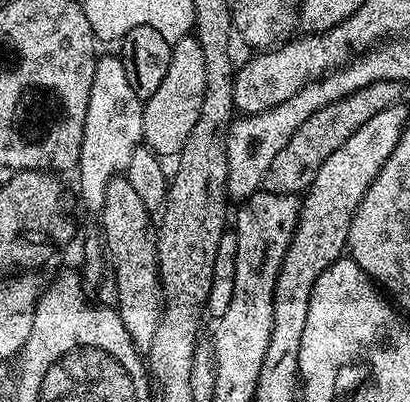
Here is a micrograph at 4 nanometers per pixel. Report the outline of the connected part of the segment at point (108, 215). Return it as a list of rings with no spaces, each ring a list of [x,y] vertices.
[[[126,175],[112,178],[105,187],[102,240],[109,254],[109,265],[115,268],[115,289],[119,292],[117,312],[125,323],[133,343],[146,351],[157,335],[159,321],[163,317],[163,289],[159,285],[159,260],[155,254],[153,217],[132,188]]]

